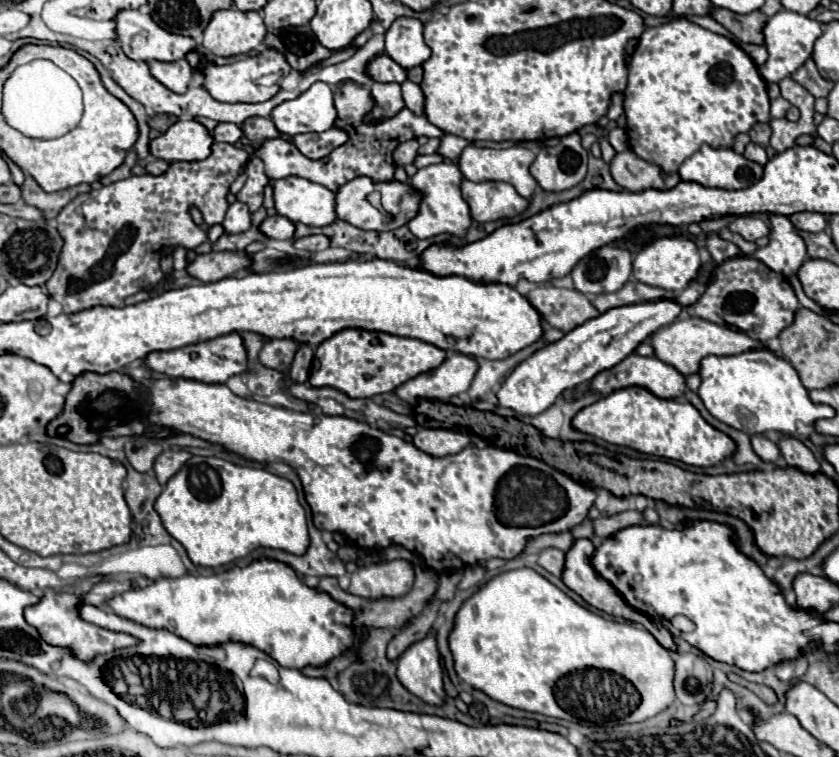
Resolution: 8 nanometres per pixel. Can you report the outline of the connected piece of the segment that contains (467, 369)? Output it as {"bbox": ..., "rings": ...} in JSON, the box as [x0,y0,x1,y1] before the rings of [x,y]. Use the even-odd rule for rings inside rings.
{"bbox":[394,353,478,405],"rings":[[[456,353],[432,369],[432,373],[420,373],[420,377],[412,377],[412,381],[394,389],[394,395],[408,405],[416,405],[416,399],[448,401],[448,397],[470,389],[476,371],[478,363],[472,357]]]}

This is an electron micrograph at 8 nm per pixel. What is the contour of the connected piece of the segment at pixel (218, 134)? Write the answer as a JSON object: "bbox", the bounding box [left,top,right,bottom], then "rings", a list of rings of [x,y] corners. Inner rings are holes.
{"bbox":[212,123,242,143],"rings":[[[218,123],[212,131],[214,141],[224,141],[224,143],[238,143],[242,137],[242,131],[238,125],[232,123]]]}

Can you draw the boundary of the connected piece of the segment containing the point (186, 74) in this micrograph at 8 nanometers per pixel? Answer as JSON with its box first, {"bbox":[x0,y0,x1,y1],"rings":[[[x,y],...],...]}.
{"bbox":[148,61,192,93],"rings":[[[148,61],[148,67],[152,77],[174,93],[184,93],[192,77],[188,61]]]}

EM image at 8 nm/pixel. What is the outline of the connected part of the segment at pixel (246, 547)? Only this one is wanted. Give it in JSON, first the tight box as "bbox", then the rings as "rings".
{"bbox":[154,455,306,567],"rings":[[[192,455],[184,467],[168,479],[154,503],[166,531],[178,539],[194,565],[218,567],[246,557],[258,547],[306,553],[306,513],[294,485],[266,469],[240,467],[218,457]]]}

